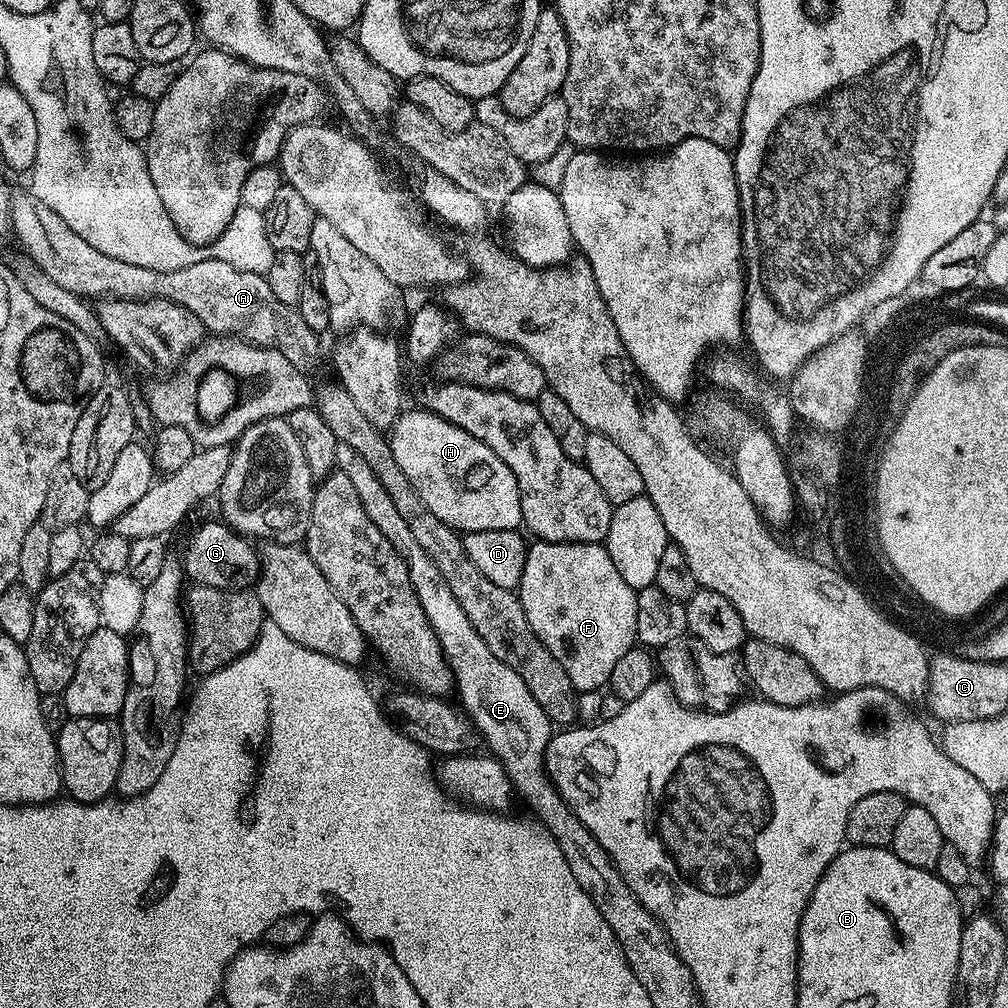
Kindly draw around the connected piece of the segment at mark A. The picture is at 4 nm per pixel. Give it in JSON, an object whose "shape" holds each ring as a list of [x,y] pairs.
{"shape":[[[13,191],[10,202],[11,235],[21,244],[23,255],[30,257],[58,286],[85,298],[111,298],[113,300],[169,300],[190,310],[209,333],[217,336],[232,336],[263,348],[273,348],[301,370],[316,360],[320,352],[317,333],[302,322],[299,311],[282,306],[270,290],[267,275],[259,276],[230,266],[218,258],[205,258],[185,268],[163,272],[146,270],[146,266],[130,266],[110,254],[94,250],[88,242],[78,238],[74,230],[36,199],[31,191]]]}

